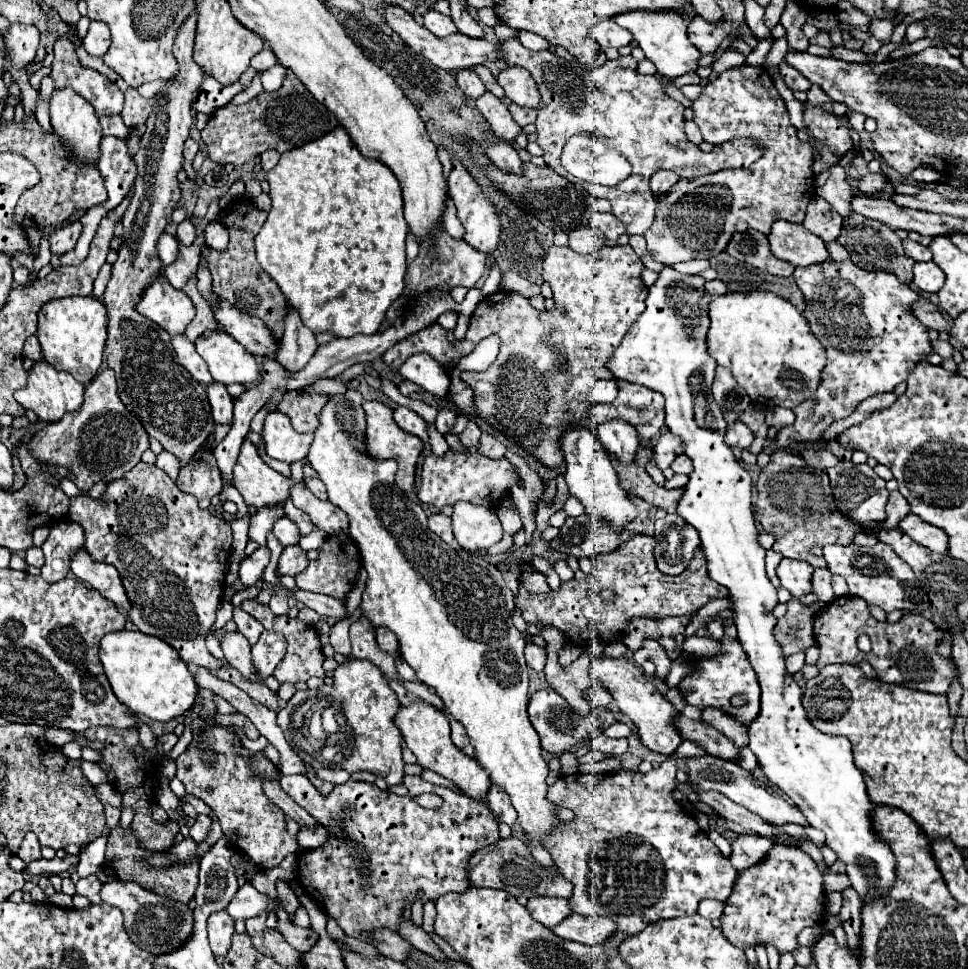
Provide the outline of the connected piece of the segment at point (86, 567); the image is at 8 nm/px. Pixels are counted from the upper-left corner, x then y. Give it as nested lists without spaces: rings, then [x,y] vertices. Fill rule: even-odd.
[[[80,548],[72,556],[70,570],[74,572],[74,576],[80,582],[84,582],[86,586],[98,590],[106,600],[114,602],[120,612],[128,612],[130,610],[130,602],[126,598],[120,574],[116,572],[114,566],[104,564],[104,562],[94,562],[90,558],[90,554],[84,548]]]

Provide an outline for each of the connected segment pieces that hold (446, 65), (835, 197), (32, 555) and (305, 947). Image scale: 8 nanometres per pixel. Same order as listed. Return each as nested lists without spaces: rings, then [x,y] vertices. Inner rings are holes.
[[[386,6],[384,20],[392,30],[400,34],[400,38],[418,54],[428,58],[434,66],[444,70],[462,70],[472,68],[484,62],[504,60],[508,66],[526,68],[536,80],[542,102],[538,106],[538,146],[544,150],[544,160],[556,174],[574,182],[574,178],[562,168],[560,152],[564,142],[576,132],[588,132],[596,136],[610,148],[620,150],[628,162],[632,164],[632,174],[626,182],[616,186],[588,184],[580,182],[594,198],[602,196],[612,202],[612,214],[624,224],[628,234],[644,234],[655,218],[657,201],[648,186],[650,176],[658,170],[671,170],[680,178],[696,178],[704,174],[714,174],[726,168],[748,168],[752,162],[762,158],[762,148],[754,140],[734,138],[714,146],[714,152],[704,154],[694,146],[684,134],[684,106],[672,100],[664,86],[654,76],[638,74],[638,62],[632,56],[620,56],[618,60],[608,60],[604,66],[596,70],[588,70],[588,66],[580,66],[578,62],[568,62],[558,58],[556,54],[532,52],[520,44],[518,38],[510,38],[504,42],[490,44],[488,40],[472,40],[464,34],[452,34],[448,38],[438,38],[424,26],[416,24],[414,18],[402,10],[400,6]]]
[[[836,164],[836,166],[830,166],[828,174],[830,176],[828,176],[826,184],[822,188],[818,188],[816,194],[820,198],[824,198],[842,218],[846,218],[850,214],[850,200],[854,196],[854,190],[846,178],[846,170],[840,164]]]
[[[32,546],[32,548],[26,552],[26,562],[28,562],[30,566],[42,568],[42,564],[44,564],[44,554],[42,554],[42,550],[36,548],[36,546]]]
[[[280,908],[278,912],[278,928],[280,928],[280,934],[286,938],[286,942],[296,948],[298,952],[308,952],[316,942],[318,942],[318,934],[314,930],[308,930],[308,928],[300,928],[292,922],[288,922],[288,914],[284,912],[284,908]]]

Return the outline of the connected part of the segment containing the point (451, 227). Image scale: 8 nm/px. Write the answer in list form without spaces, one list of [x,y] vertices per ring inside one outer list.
[[[450,196],[446,198],[446,208],[442,210],[442,226],[454,238],[462,238],[464,236],[464,228],[460,224],[460,220],[456,218],[456,208],[454,208],[454,202],[450,200]]]

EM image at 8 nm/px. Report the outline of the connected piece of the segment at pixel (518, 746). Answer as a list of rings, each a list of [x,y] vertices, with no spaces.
[[[348,390],[346,394],[342,396],[334,396],[322,410],[320,414],[320,426],[316,428],[314,432],[314,442],[310,446],[310,452],[308,452],[308,460],[310,460],[310,466],[318,472],[318,476],[322,478],[322,482],[326,484],[328,488],[328,500],[338,506],[340,510],[344,510],[350,518],[350,538],[358,544],[358,550],[360,550],[360,556],[362,556],[362,566],[366,568],[368,572],[368,582],[366,582],[366,590],[362,594],[362,614],[368,616],[368,620],[372,622],[372,626],[386,626],[390,628],[398,640],[400,640],[400,652],[402,652],[402,658],[410,664],[410,668],[416,672],[416,678],[418,682],[430,686],[436,690],[436,694],[442,698],[444,706],[446,706],[446,712],[458,720],[468,736],[470,736],[470,742],[472,746],[476,748],[476,760],[480,762],[480,766],[490,774],[490,780],[496,782],[502,790],[508,792],[510,800],[512,800],[512,806],[516,808],[518,812],[518,822],[520,826],[524,828],[526,834],[530,834],[534,840],[540,842],[542,834],[544,832],[550,832],[560,820],[554,816],[554,804],[546,800],[546,776],[548,776],[548,764],[546,760],[542,758],[542,746],[540,746],[540,740],[538,740],[538,734],[536,730],[532,728],[530,720],[528,720],[528,712],[526,712],[526,706],[528,706],[528,666],[524,662],[524,646],[526,646],[526,640],[524,636],[516,630],[516,626],[512,624],[512,612],[514,612],[514,596],[510,592],[510,588],[506,586],[500,570],[490,564],[486,558],[482,558],[480,554],[472,554],[472,552],[466,552],[466,550],[452,550],[446,542],[442,542],[438,536],[434,536],[430,530],[428,530],[428,518],[424,514],[424,510],[420,508],[420,504],[416,500],[410,500],[406,496],[406,492],[402,492],[396,484],[394,484],[394,472],[396,472],[396,462],[394,460],[374,460],[370,456],[366,456],[364,452],[364,430],[366,430],[366,418],[364,418],[364,410],[362,410],[362,394],[356,392],[356,390]]]

